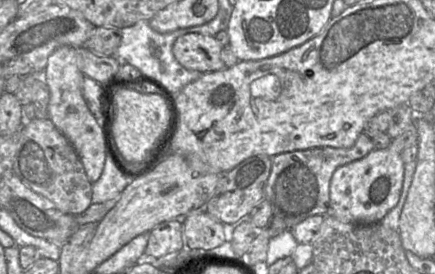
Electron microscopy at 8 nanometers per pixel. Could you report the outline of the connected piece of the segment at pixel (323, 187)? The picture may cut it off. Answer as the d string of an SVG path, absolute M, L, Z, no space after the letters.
M362 132L354 145L349 148L314 147L280 153L271 157L272 167L265 185L265 199L270 203L273 215L281 218L288 230L310 216L330 215L330 183L333 173L338 167L365 157L373 149L372 139Z

